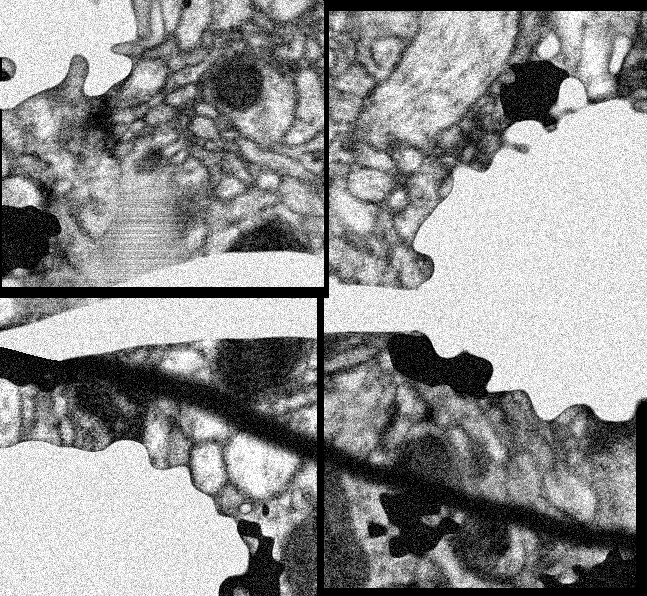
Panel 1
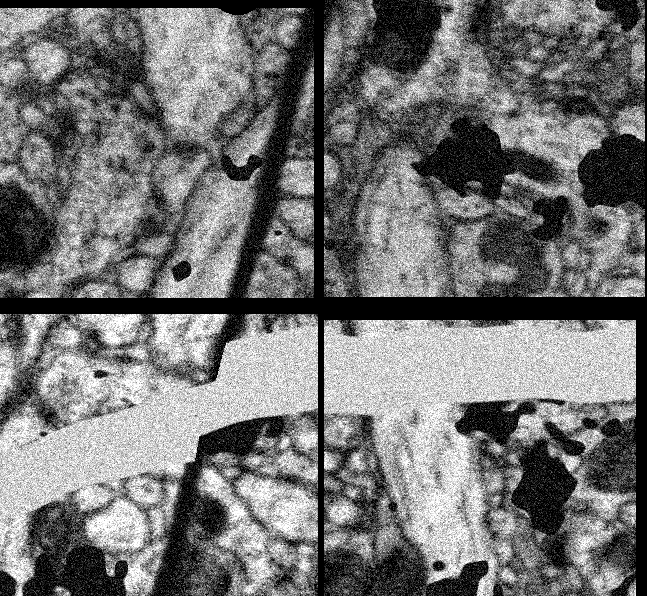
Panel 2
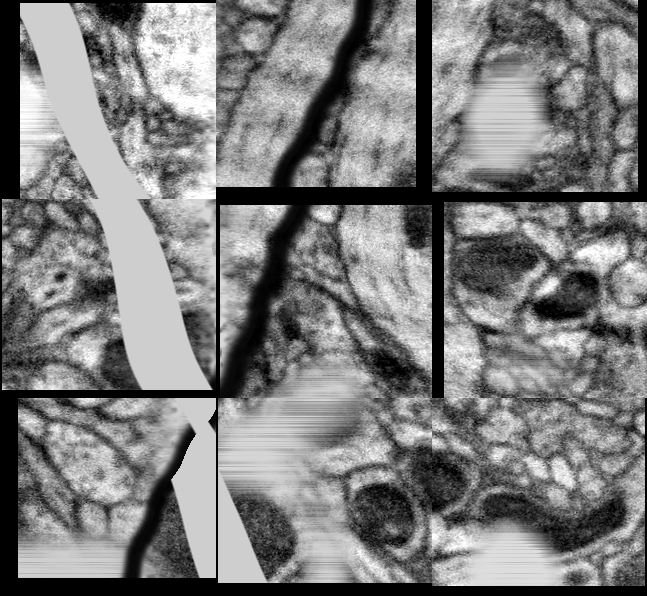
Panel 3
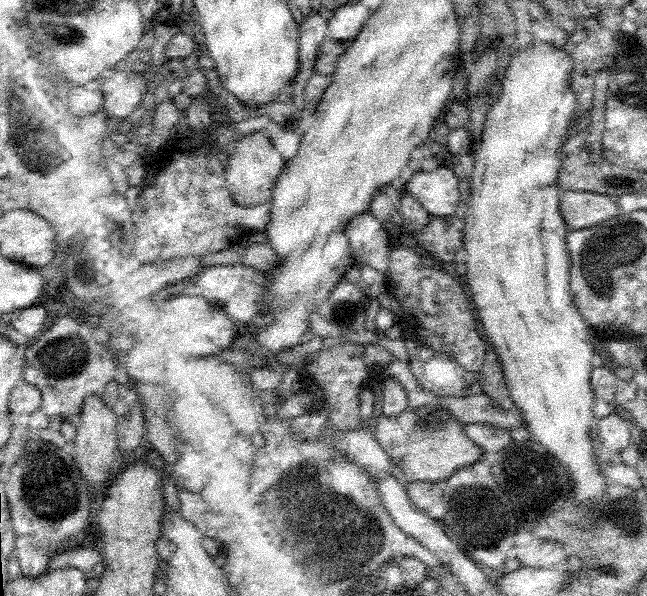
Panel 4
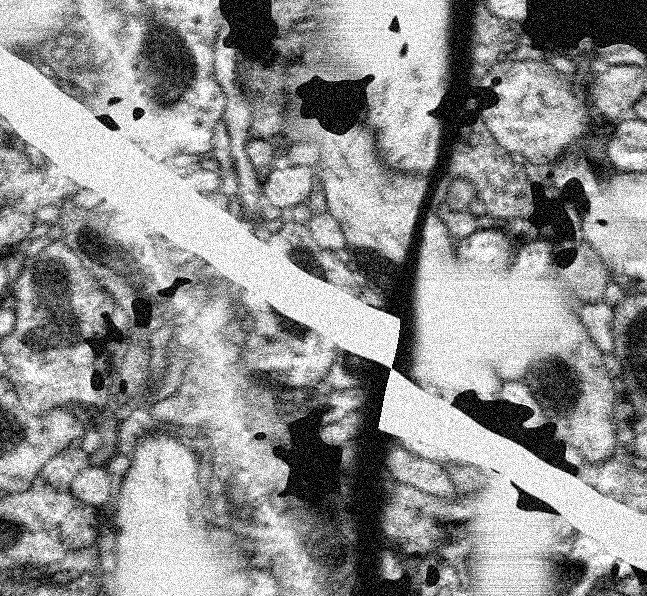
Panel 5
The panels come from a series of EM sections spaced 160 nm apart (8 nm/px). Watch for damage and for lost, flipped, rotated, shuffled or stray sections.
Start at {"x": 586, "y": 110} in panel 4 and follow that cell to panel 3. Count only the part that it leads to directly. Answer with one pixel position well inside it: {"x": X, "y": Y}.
{"x": 524, "y": 56}

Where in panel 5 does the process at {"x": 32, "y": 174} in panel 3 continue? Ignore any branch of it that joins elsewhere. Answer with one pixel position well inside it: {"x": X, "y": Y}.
{"x": 511, "y": 0}

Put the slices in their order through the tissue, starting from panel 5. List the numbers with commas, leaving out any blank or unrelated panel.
5, 2, 4, 3, 1

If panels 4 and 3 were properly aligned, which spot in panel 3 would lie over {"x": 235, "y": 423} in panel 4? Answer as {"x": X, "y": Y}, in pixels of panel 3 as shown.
{"x": 136, "y": 478}

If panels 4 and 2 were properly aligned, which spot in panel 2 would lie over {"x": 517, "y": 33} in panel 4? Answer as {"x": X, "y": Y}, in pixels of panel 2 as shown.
{"x": 429, "y": 39}

